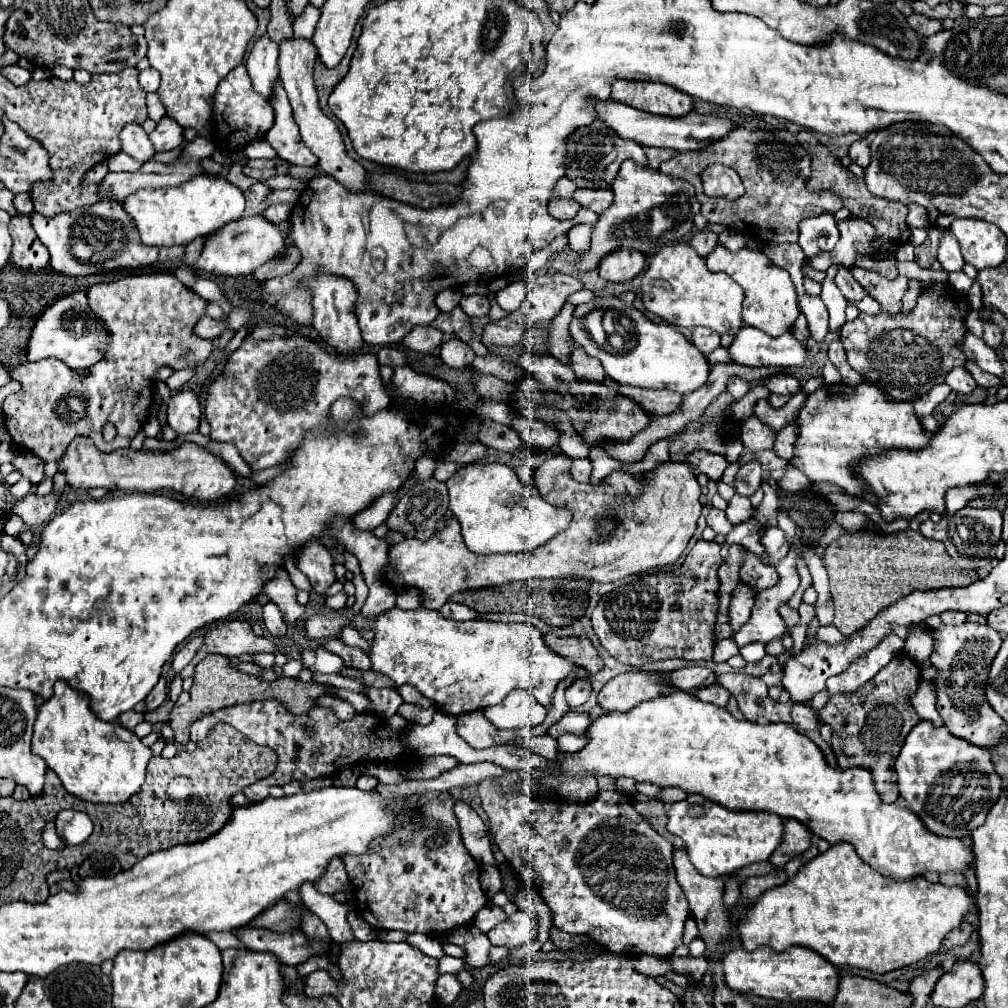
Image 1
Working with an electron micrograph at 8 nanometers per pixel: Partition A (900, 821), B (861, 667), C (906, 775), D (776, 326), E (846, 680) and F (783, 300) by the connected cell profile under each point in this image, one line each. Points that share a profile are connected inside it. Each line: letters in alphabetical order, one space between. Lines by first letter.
A
B E
C
D F

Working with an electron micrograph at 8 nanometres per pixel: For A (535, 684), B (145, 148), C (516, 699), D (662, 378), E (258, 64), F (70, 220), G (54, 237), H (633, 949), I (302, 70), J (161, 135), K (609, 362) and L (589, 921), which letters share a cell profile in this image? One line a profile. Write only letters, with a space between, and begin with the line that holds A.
A
B
C
D K
E
F G
H L
I
J

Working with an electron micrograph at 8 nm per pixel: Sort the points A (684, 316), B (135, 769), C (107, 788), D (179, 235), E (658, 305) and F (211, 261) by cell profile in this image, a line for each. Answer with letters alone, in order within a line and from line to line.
A E
B C
D
F

